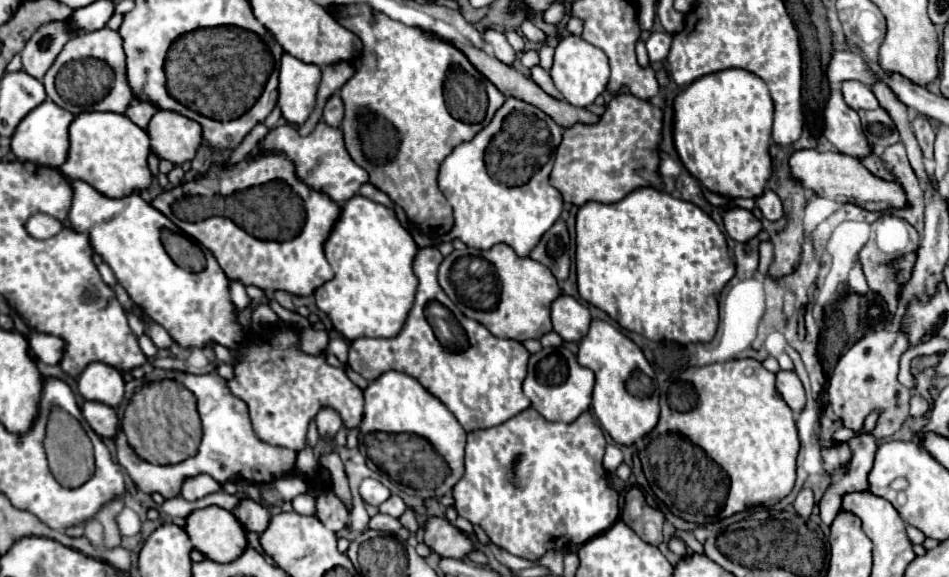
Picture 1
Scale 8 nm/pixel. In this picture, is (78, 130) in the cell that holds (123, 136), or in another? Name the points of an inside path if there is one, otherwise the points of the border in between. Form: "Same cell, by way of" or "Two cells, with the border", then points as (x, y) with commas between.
Same cell, by way of (100, 131)

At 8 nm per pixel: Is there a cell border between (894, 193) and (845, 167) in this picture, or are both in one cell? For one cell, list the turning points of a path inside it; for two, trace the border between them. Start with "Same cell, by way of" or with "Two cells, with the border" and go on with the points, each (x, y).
Same cell, by way of (869, 182)

